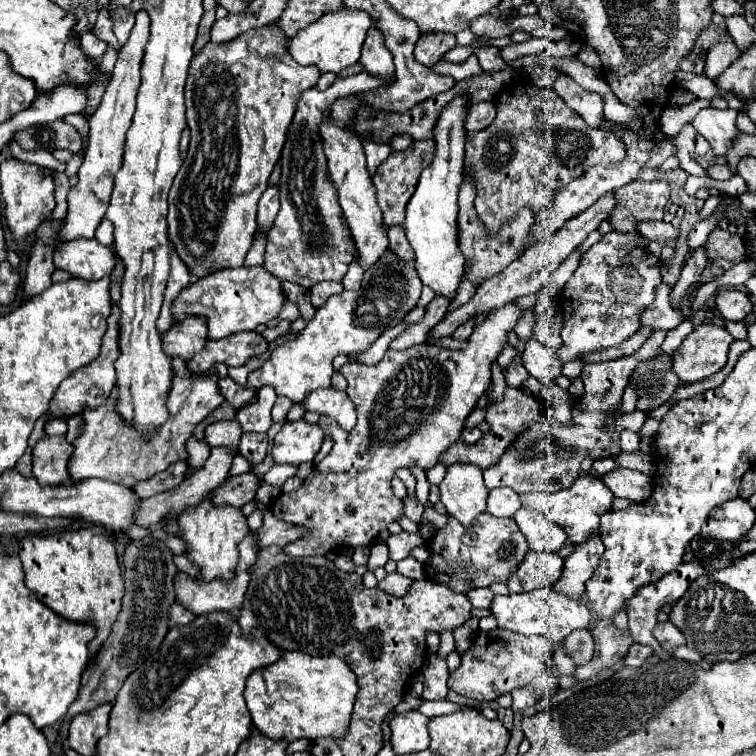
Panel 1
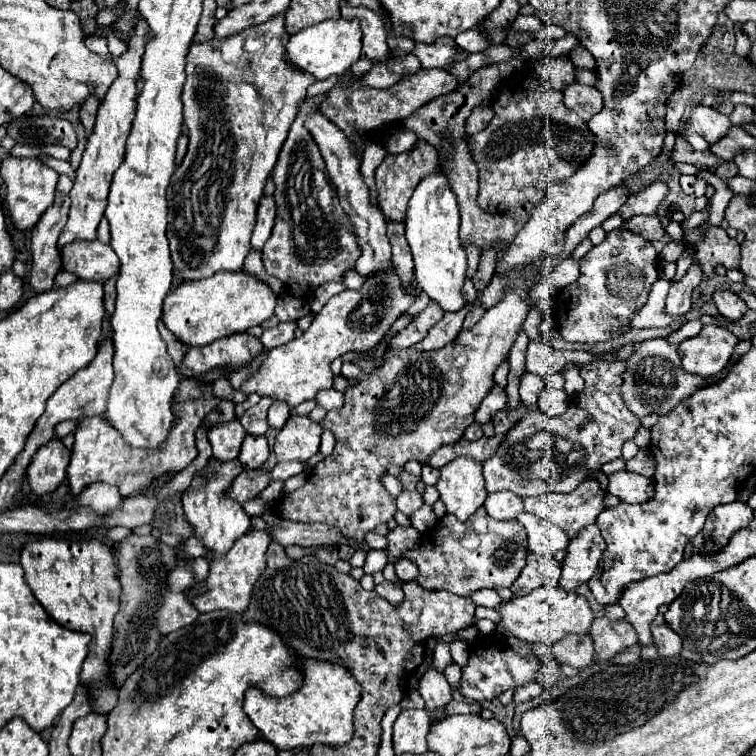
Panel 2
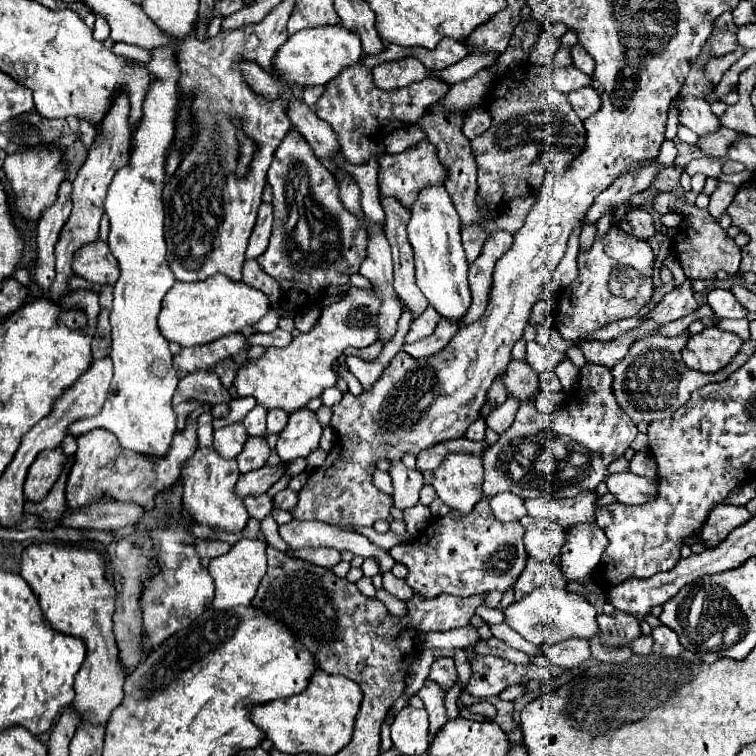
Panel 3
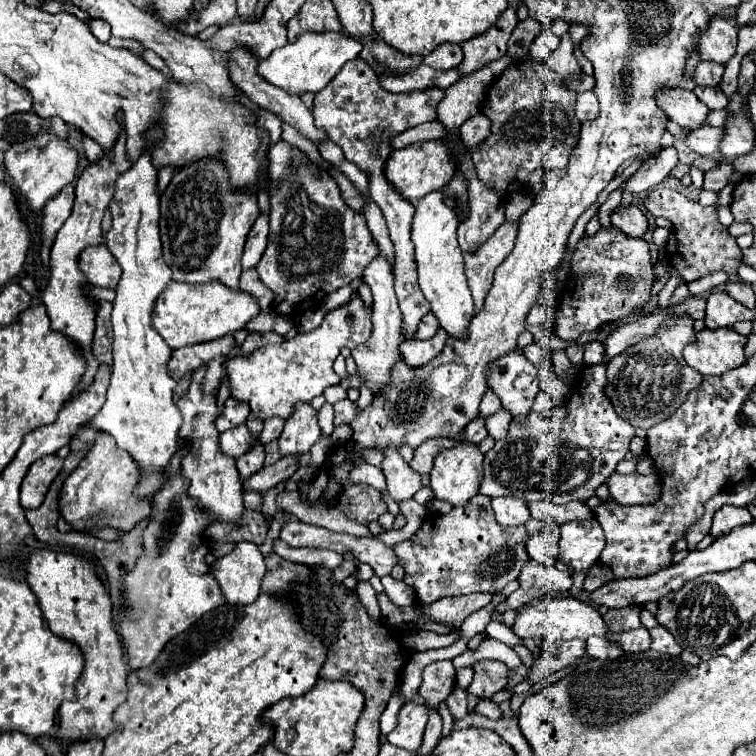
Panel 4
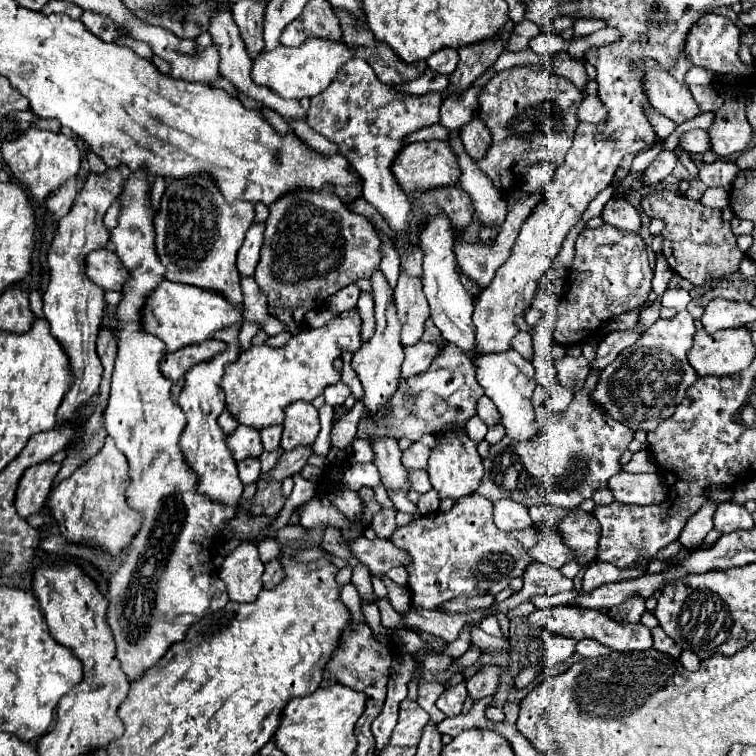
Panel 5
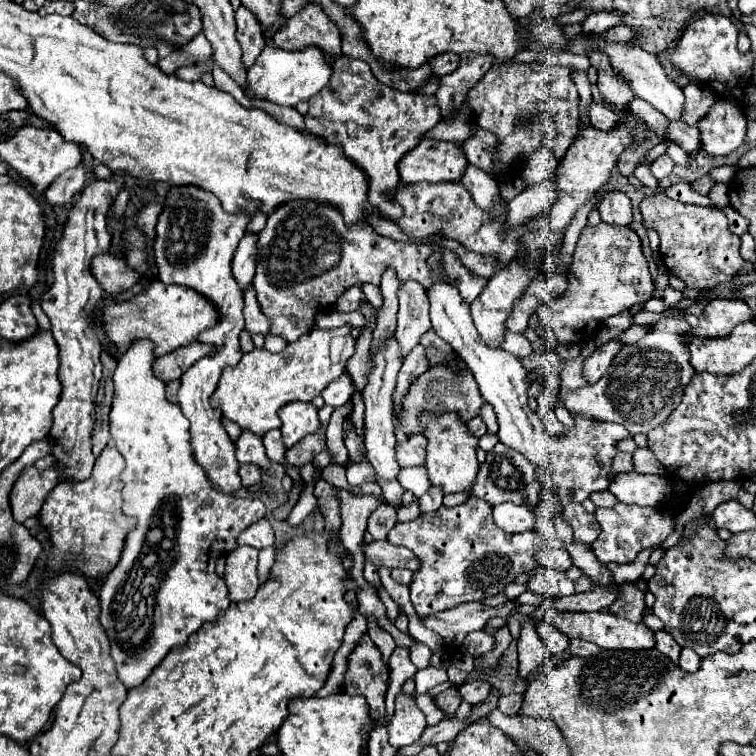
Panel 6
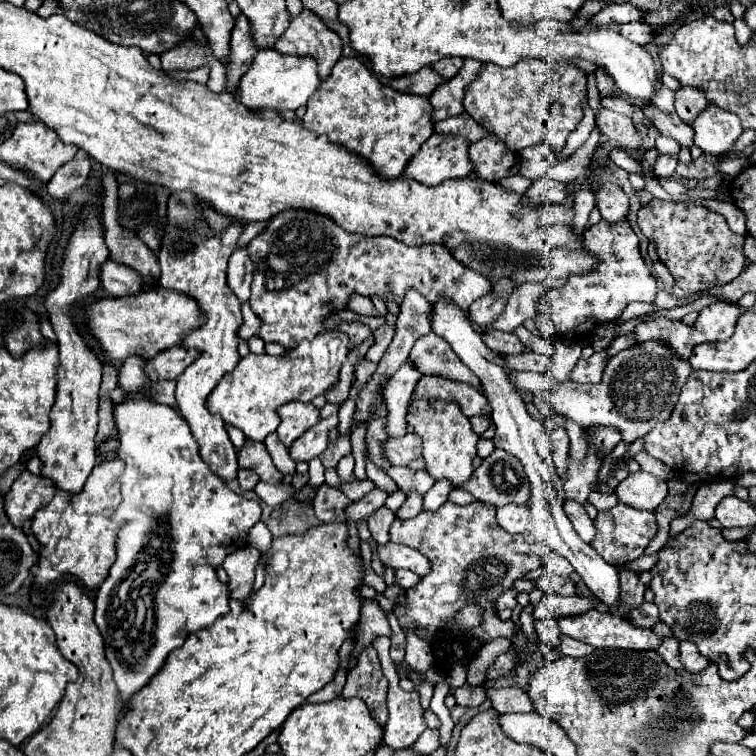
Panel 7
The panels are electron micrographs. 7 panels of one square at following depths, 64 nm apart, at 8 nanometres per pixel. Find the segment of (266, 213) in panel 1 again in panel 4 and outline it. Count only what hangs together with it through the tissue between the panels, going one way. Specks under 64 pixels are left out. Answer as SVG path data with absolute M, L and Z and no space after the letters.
M260 214L248 234L248 242L242 256L242 268L252 268L258 264L258 260L266 250L266 242L268 242L268 214Z

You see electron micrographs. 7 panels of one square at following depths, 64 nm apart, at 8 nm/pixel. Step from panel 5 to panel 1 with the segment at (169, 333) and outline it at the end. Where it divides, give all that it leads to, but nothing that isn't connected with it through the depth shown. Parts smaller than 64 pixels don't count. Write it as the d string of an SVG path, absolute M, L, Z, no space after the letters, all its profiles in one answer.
M264 266L254 268L228 268L220 270L216 274L210 274L208 278L192 280L174 300L172 314L174 320L184 318L186 314L194 316L206 316L208 318L208 338L218 340L242 330L254 330L258 324L266 324L274 320L280 310L284 308L286 294L282 288L282 280L270 274Z

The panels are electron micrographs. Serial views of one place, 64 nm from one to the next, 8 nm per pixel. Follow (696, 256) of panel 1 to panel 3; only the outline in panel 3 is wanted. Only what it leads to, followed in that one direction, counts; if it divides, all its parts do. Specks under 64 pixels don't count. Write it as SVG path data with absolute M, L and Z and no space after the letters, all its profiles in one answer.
M686 278L682 286L668 292L662 298L662 302L654 308L654 312L650 314L650 322L642 324L640 328L634 328L634 336L644 338L648 332L656 330L660 324L666 324L666 322L672 322L672 320L678 320L682 316L692 314L698 308L698 302L692 292L692 284L694 284L694 280Z

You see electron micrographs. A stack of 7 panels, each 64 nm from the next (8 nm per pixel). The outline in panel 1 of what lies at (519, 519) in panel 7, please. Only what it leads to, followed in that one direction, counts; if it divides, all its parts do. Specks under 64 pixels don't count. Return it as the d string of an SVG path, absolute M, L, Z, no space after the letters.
M494 488L488 494L488 512L496 518L514 516L520 506L520 496L512 488Z

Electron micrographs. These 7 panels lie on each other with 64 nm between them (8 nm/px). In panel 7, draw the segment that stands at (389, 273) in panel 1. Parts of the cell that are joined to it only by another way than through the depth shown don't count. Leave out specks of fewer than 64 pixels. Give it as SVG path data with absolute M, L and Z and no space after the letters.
M324 330L314 340L302 340L294 350L286 350L282 356L248 354L238 366L228 372L208 396L208 410L220 414L226 424L240 428L246 438L262 442L270 432L278 428L276 408L290 402L312 402L338 380L340 368L350 354L350 340L344 332Z

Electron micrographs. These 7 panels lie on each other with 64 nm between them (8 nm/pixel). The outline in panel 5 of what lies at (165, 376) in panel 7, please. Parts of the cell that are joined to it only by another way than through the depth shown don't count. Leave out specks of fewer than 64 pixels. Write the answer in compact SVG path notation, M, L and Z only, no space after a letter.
M206 340L200 344L192 344L192 346L184 346L172 354L168 354L162 362L162 372L164 376L168 376L170 380L178 380L182 378L194 364L198 362L206 362L218 354L222 354L226 350L226 344L222 340Z

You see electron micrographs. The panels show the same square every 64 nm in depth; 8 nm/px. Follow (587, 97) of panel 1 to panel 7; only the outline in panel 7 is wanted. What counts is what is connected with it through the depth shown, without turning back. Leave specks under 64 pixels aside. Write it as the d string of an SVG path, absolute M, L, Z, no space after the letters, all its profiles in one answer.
M602 108L596 114L596 128L614 142L620 142L620 148L630 148L636 150L640 146L640 136L636 134L636 128L630 120L630 116L616 114L612 110Z

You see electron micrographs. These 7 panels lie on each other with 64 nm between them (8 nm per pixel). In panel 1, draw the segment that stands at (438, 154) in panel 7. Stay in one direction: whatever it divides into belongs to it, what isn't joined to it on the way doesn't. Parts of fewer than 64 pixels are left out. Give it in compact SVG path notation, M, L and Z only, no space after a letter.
M420 140L420 142L412 142L410 148L400 150L400 152L392 152L388 160L384 160L376 174L374 174L374 186L376 186L376 194L378 198L382 198L382 214L384 214L384 228L390 226L398 226L404 224L406 218L406 204L412 198L414 190L416 190L416 182L424 170L424 166L428 166L428 162L432 162L432 150L434 150L434 140Z

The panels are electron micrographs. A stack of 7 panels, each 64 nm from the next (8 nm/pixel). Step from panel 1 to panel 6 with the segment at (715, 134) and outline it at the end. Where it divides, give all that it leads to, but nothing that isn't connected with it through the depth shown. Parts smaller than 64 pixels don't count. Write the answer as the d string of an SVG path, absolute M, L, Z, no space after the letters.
M614 42L614 44L592 44L592 50L604 50L610 56L612 66L624 76L624 80L630 82L632 90L638 94L638 98L650 102L656 110L660 110L664 116L668 116L670 120L682 120L682 112L684 112L684 102L686 96L682 92L682 86L678 86L672 78L666 76L660 60L654 54L648 54L644 50L640 50L638 46L632 46L628 42Z

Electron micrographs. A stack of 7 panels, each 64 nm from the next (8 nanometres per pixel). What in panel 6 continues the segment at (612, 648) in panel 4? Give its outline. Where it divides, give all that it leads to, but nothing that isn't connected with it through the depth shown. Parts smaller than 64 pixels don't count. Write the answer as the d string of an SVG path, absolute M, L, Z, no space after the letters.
M570 640L570 654L572 656L596 656L596 654L600 654L600 648L594 646L592 642Z

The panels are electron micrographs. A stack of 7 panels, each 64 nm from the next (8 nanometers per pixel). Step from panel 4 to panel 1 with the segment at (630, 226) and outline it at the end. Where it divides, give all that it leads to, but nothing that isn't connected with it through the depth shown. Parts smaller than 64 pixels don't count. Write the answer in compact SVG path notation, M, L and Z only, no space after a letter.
M660 220L660 222L642 222L638 226L638 232L644 234L646 238L650 240L656 240L656 242L662 242L662 244L668 244L668 242L676 242L678 236L680 236L680 230L674 228L672 224Z

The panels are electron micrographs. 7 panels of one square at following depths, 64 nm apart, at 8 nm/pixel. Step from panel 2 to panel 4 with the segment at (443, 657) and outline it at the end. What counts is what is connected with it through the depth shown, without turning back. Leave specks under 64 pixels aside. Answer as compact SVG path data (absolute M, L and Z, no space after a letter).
M452 660L428 664L422 678L424 682L420 686L420 696L428 698L428 702L440 704L456 686L456 670Z

